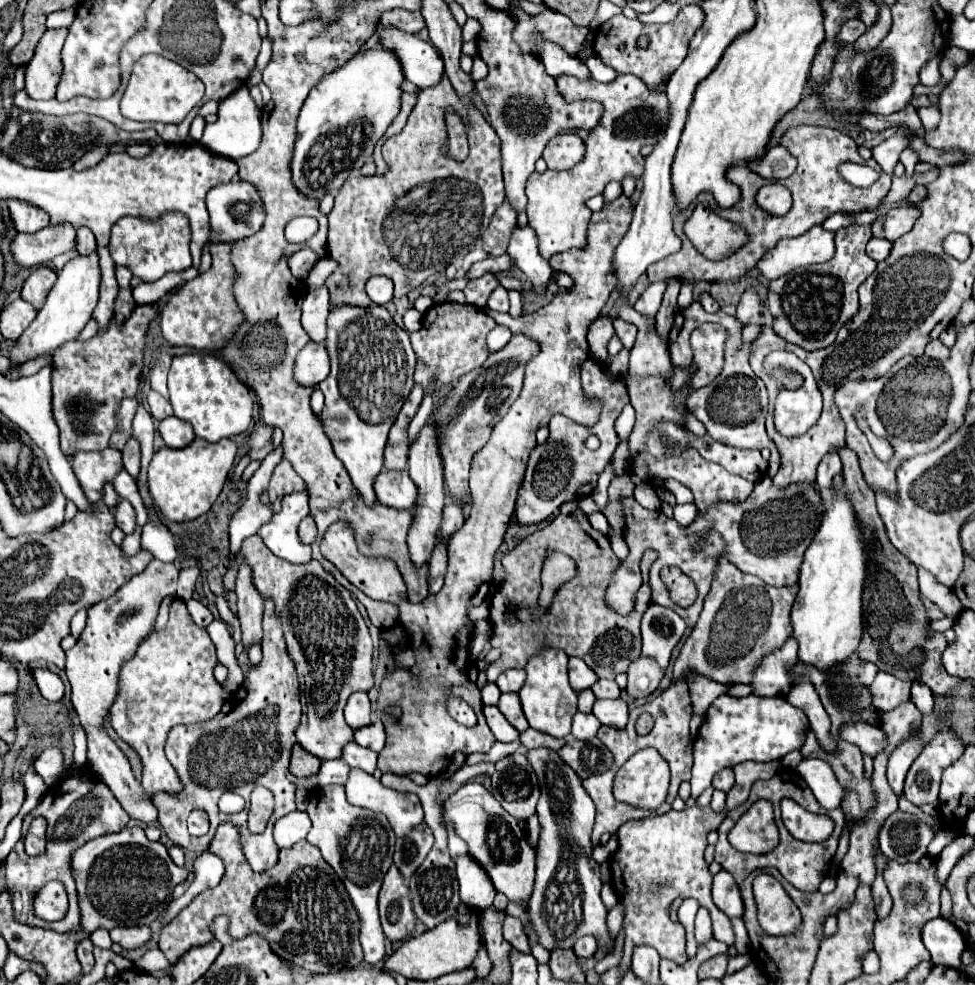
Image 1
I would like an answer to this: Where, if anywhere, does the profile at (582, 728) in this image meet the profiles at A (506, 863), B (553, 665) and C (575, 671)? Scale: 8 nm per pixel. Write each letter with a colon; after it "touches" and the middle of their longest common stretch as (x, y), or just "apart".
A: apart
B: touches (571, 723)
C: apart

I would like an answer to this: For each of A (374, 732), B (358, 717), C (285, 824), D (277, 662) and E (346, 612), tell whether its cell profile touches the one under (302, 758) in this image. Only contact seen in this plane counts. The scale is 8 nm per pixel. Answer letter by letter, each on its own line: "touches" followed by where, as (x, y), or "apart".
A: apart
B: apart
C: apart
D: touches (290, 755)
E: touches (308, 751)

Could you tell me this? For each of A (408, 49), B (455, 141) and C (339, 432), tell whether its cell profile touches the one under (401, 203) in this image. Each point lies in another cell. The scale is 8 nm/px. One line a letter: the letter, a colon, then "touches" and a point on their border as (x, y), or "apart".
A: touches (433, 84)
B: touches (446, 134)
C: touches (352, 305)

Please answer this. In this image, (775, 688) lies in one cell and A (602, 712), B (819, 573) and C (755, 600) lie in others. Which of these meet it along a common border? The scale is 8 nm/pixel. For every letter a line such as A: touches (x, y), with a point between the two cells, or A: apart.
A: apart
B: touches (796, 647)
C: touches (764, 657)

